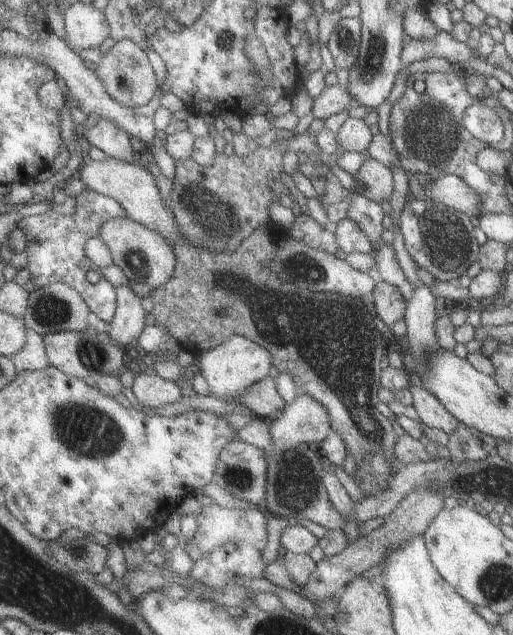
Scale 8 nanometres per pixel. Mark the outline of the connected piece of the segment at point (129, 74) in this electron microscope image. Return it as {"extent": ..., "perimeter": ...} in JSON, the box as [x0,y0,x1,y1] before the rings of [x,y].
{"extent":[95,39,159,107],"perimeter":[[[125,39],[117,42],[101,62],[95,66],[101,80],[106,84],[111,96],[122,105],[128,107],[140,107],[149,104],[159,88],[159,78],[153,68],[153,62],[145,49],[141,48],[133,39]]]}

